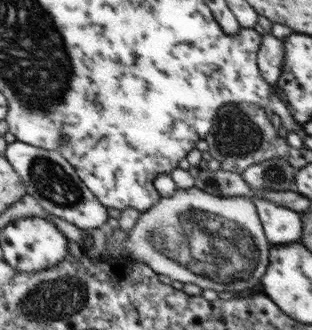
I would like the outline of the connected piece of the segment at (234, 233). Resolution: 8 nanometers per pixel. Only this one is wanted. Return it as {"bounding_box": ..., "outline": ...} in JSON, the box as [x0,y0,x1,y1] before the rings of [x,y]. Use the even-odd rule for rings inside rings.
{"bounding_box":[120,186,270,292],"outline":[[[195,186],[176,189],[173,195],[158,199],[149,210],[141,212],[135,225],[127,232],[128,237],[120,255],[129,256],[132,260],[145,255],[149,261],[143,262],[151,263],[152,246],[167,258],[184,263],[185,268],[191,272],[219,281],[193,283],[202,290],[213,289],[219,292],[247,289],[259,281],[267,267],[270,243],[265,239],[255,205],[247,196],[219,197]],[[234,275],[238,275],[239,283],[229,284]],[[223,282],[227,282],[227,285],[223,285]]]}

